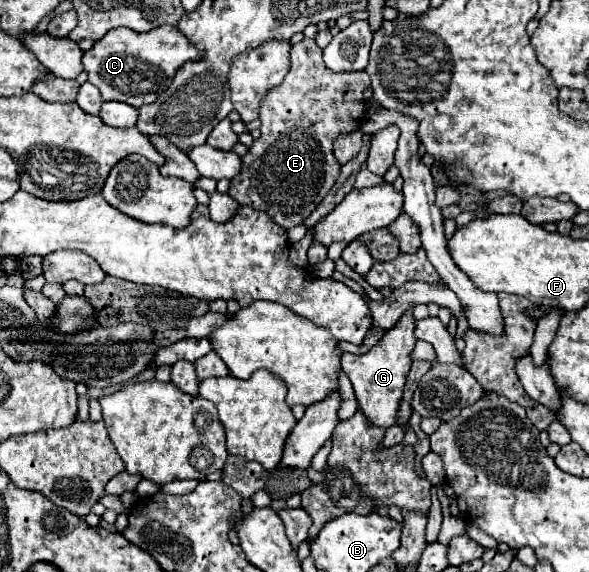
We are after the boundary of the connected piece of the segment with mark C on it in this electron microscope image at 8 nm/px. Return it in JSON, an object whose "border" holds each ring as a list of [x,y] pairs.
{"border":[[[162,25],[146,33],[118,27],[98,39],[92,49],[84,51],[82,65],[88,73],[88,81],[100,89],[104,101],[122,101],[140,109],[142,105],[152,103],[170,85],[182,63],[202,57],[204,55],[174,25]]]}

